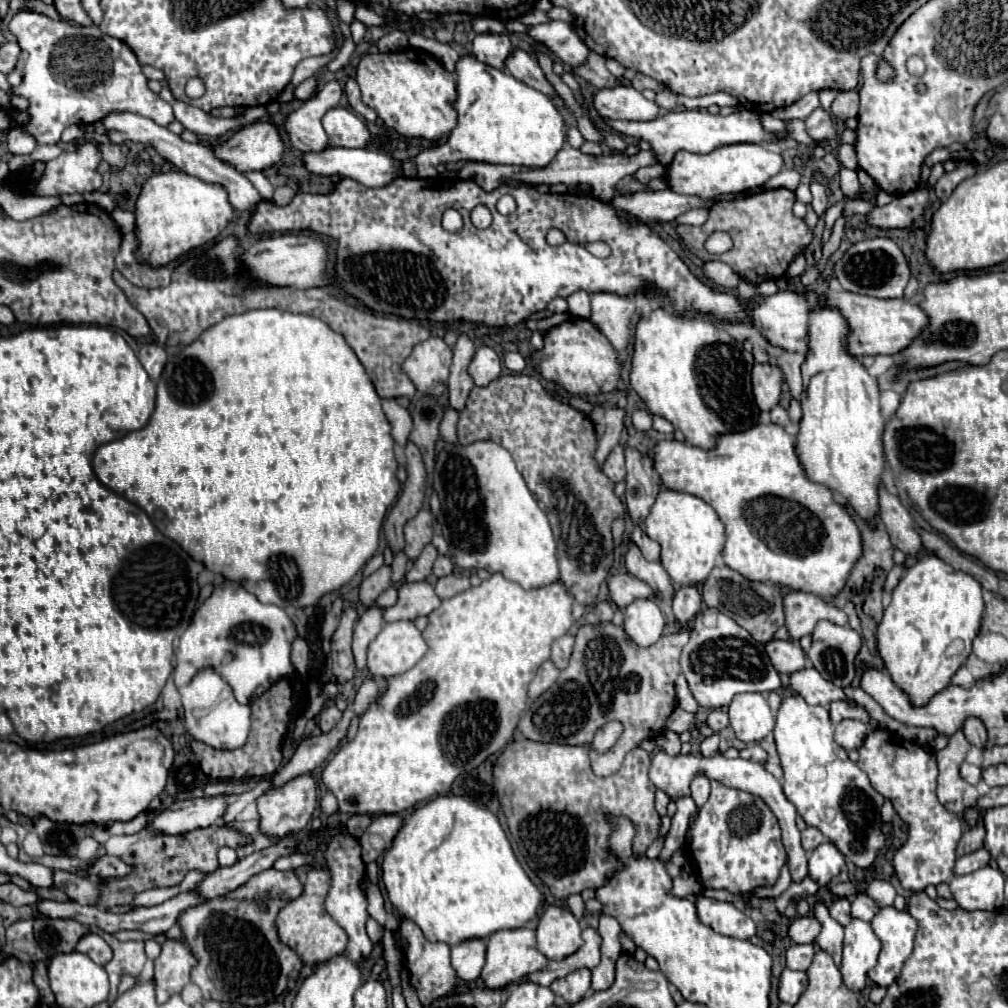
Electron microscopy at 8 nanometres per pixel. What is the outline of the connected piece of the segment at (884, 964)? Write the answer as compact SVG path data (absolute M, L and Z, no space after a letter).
M881 907L871 919L871 927L881 941L881 953L877 965L869 971L869 979L881 987L889 987L901 975L901 969L913 951L917 921L909 911Z

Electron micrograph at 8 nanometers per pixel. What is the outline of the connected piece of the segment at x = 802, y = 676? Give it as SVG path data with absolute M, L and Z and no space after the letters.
M801 669L791 675L791 687L809 703L809 705L821 705L827 707L833 701L847 701L851 705L857 705L853 699L845 695L843 689L837 689L833 683L825 681L817 669Z

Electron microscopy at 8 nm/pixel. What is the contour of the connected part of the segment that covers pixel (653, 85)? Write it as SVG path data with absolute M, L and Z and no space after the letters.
M637 73L637 75L631 79L631 85L633 85L637 91L643 91L643 89L653 89L655 93L661 93L661 91L665 89L659 81L655 81L655 79L651 79L651 77L643 75L643 73Z

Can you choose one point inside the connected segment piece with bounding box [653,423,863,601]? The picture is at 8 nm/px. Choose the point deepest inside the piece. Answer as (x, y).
(781, 527)

